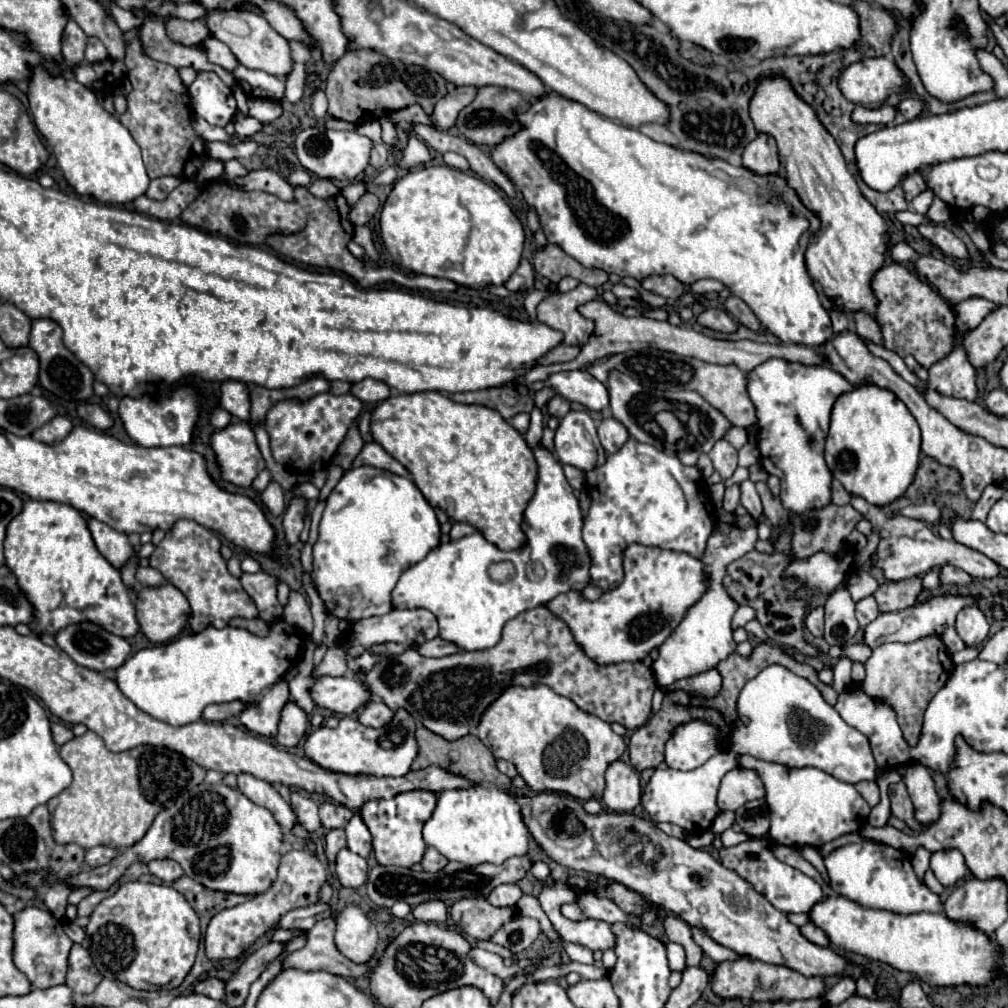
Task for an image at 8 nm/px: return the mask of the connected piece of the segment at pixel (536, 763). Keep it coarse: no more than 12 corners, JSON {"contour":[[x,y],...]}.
{"contour":[[545,684],[507,686],[479,740],[533,792],[599,798],[625,752]]}

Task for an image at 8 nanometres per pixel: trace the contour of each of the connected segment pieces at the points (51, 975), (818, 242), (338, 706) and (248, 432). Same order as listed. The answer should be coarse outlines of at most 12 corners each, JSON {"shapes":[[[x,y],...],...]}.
{"shapes":[[[13,914],[13,962],[33,988],[65,982],[73,946],[61,922]],[[785,76],[759,78],[757,132],[821,218],[809,276],[875,318],[889,248],[835,138]],[[319,676],[311,688],[317,706],[353,714],[371,698],[349,676]],[[249,424],[211,436],[221,474],[251,486],[265,468]]]}

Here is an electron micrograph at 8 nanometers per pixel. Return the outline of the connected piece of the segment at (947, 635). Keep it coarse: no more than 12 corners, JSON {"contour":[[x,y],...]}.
{"contour":[[947,628],[941,640],[949,652],[963,650],[955,628]]}

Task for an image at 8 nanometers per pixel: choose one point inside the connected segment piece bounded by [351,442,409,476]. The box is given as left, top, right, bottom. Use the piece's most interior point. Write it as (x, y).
(373, 454)

